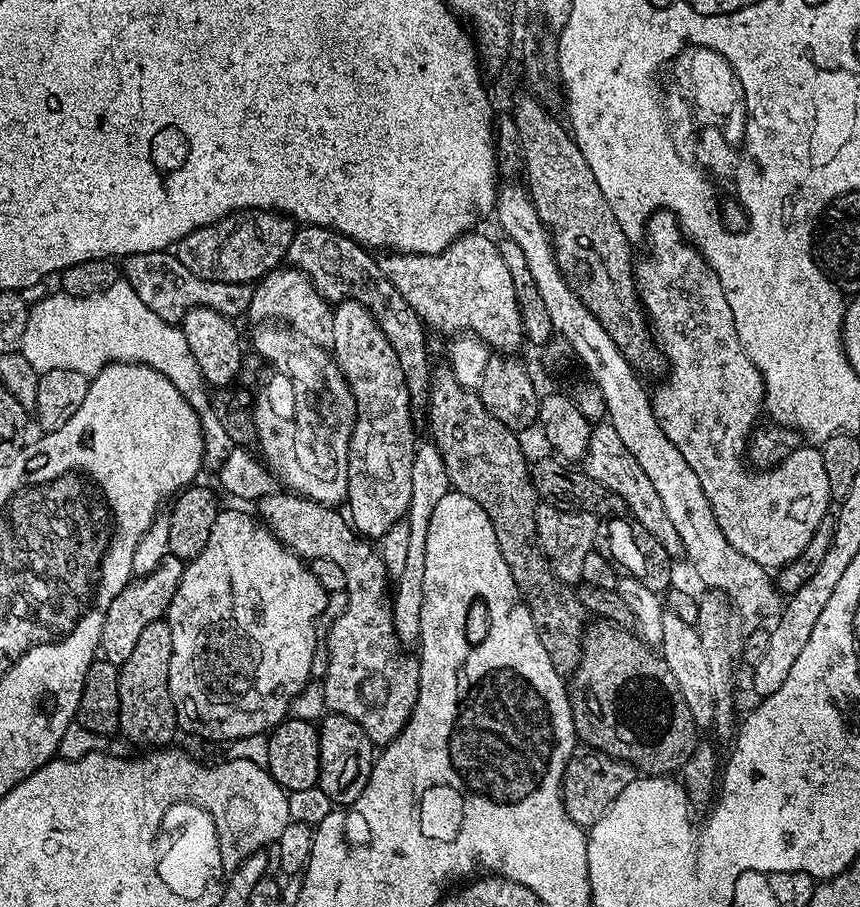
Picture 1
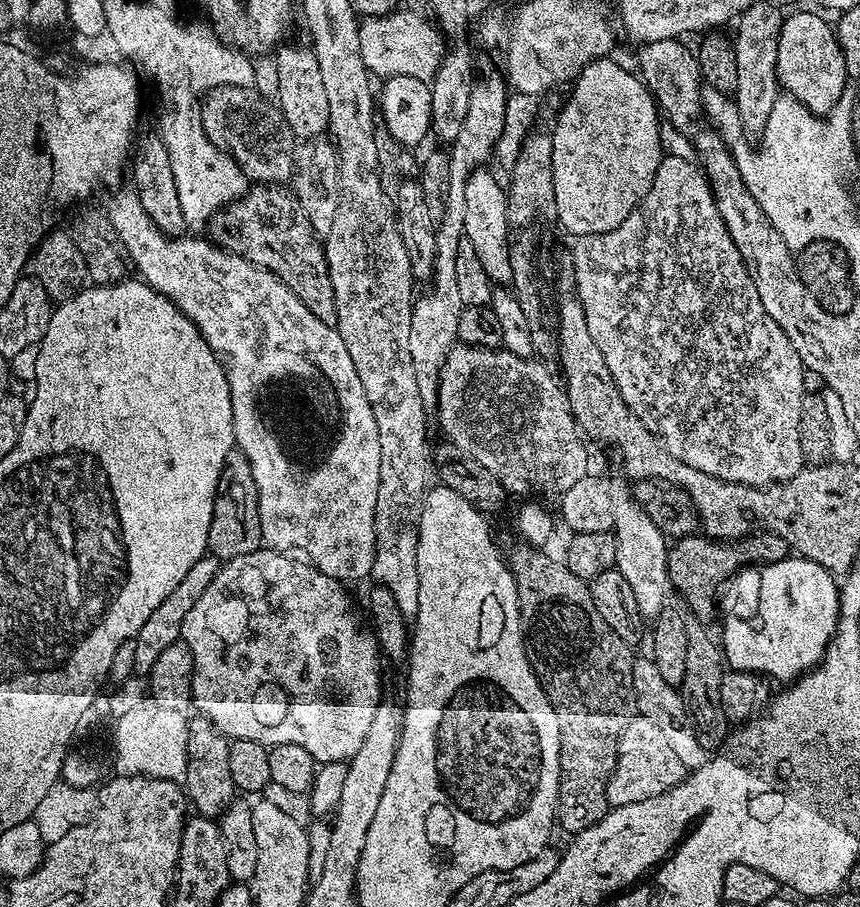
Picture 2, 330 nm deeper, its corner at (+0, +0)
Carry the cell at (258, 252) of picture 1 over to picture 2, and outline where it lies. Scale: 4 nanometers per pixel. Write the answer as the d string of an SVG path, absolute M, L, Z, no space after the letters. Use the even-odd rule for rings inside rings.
M253 183L239 200L213 216L211 230L211 239L219 247L273 272L308 307L310 314L335 325L334 286L330 286L324 245L310 226L310 218L306 218L298 198L287 187L279 183Z

